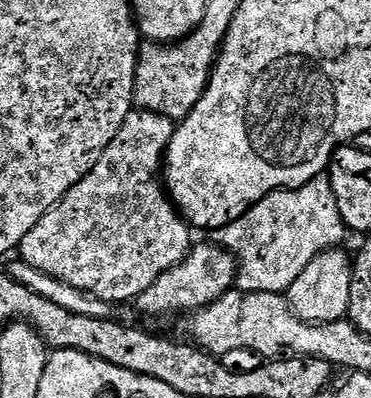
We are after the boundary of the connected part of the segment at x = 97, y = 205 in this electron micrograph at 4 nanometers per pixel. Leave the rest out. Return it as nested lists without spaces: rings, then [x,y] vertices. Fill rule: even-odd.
[[[132,109],[127,114],[126,119],[123,120],[122,125],[119,126],[119,132],[113,137],[113,141],[103,150],[101,157],[93,165],[93,169],[89,169],[87,176],[81,181],[77,181],[77,185],[73,185],[73,189],[69,189],[69,193],[65,193],[62,201],[55,207],[50,207],[45,213],[45,217],[41,217],[41,221],[37,221],[37,225],[33,225],[33,229],[29,229],[29,233],[25,233],[25,237],[19,242],[17,248],[18,254],[23,254],[20,255],[22,262],[33,265],[33,269],[37,269],[61,283],[67,283],[73,289],[83,291],[87,295],[96,295],[99,299],[104,299],[109,305],[123,303],[126,299],[136,300],[154,283],[161,273],[176,267],[193,246],[193,238],[191,239],[193,231],[187,220],[175,210],[175,205],[171,202],[171,196],[167,194],[164,184],[161,182],[161,168],[167,154],[167,146],[175,129],[176,124],[163,115],[142,109]]]

